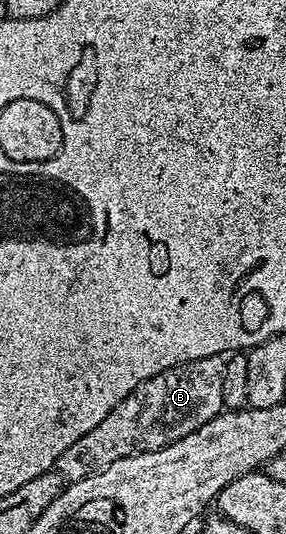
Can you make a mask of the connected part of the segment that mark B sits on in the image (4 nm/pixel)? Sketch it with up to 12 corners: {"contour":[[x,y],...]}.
{"contour":[[225,358],[142,383],[55,472],[81,481],[158,451],[224,409]]}

